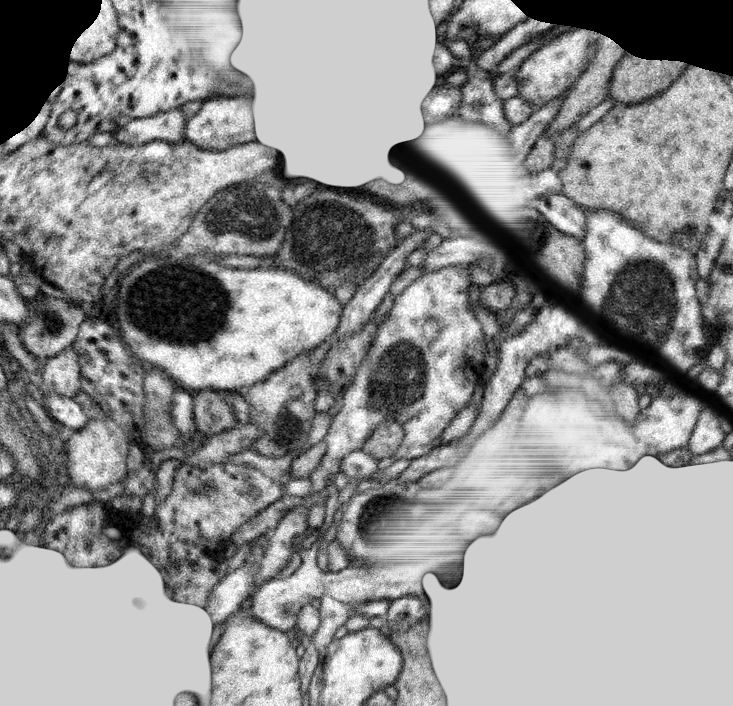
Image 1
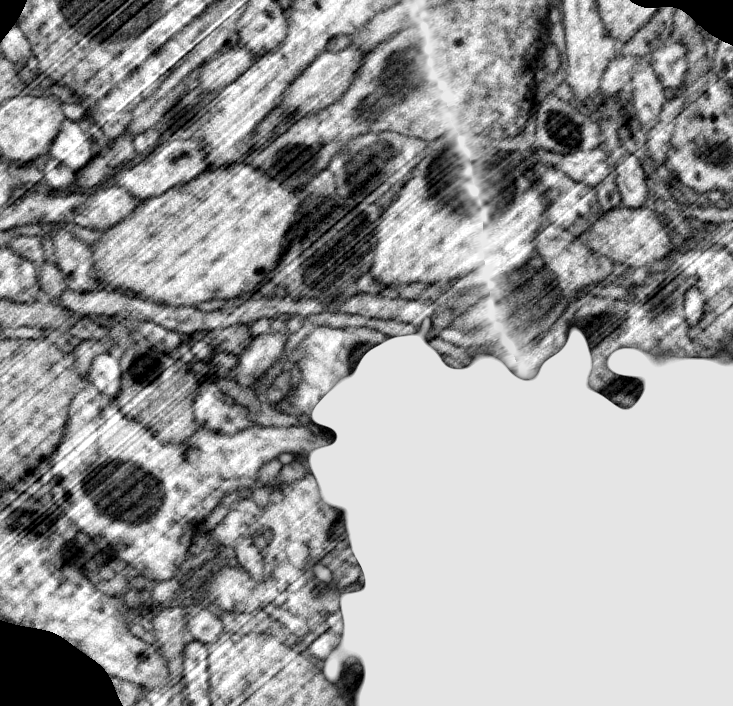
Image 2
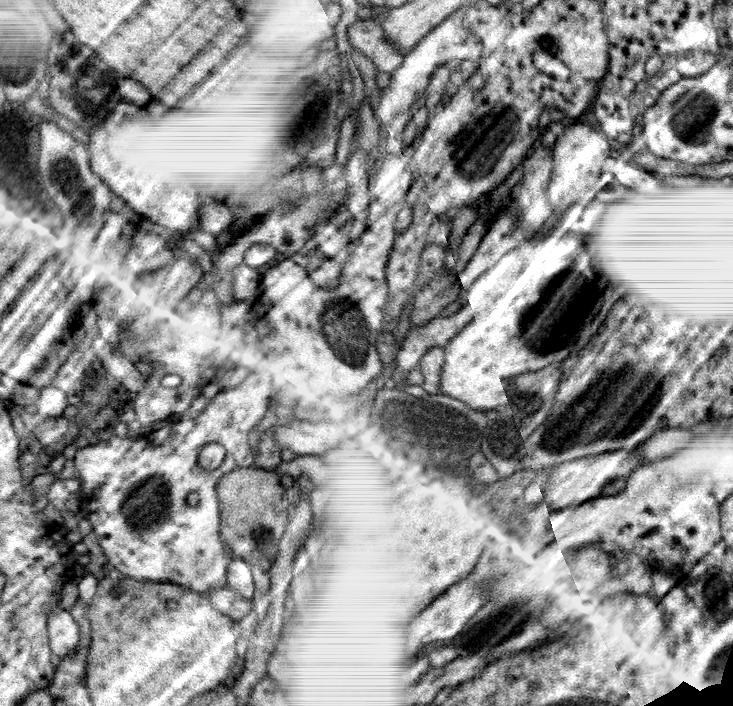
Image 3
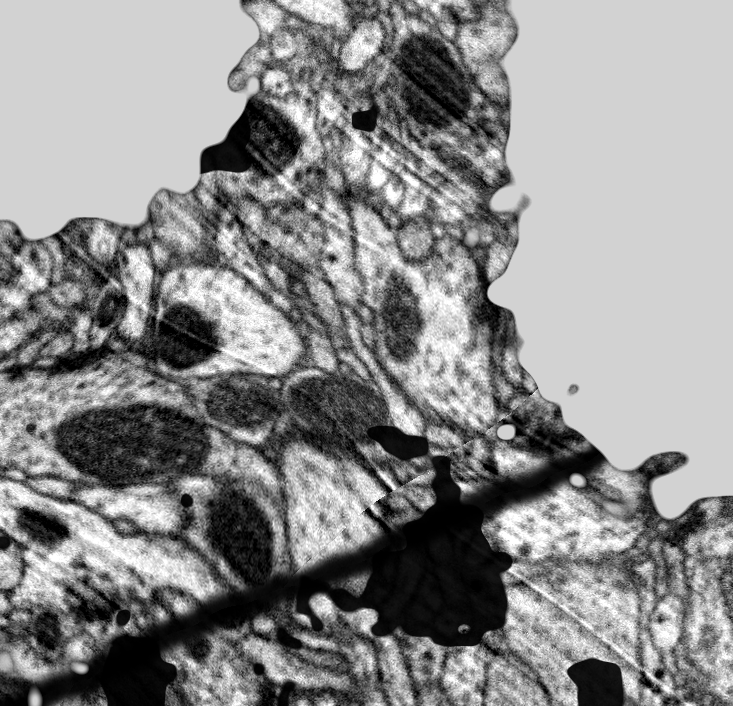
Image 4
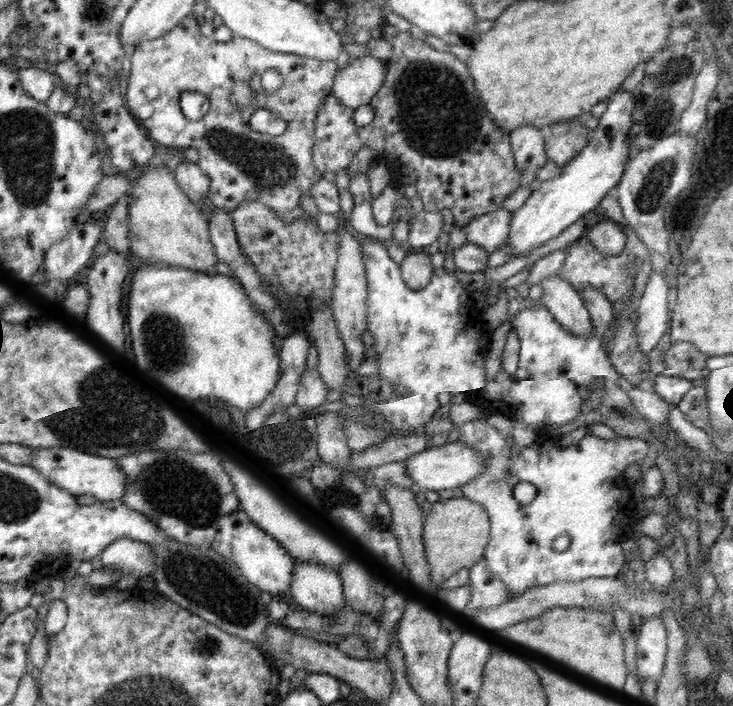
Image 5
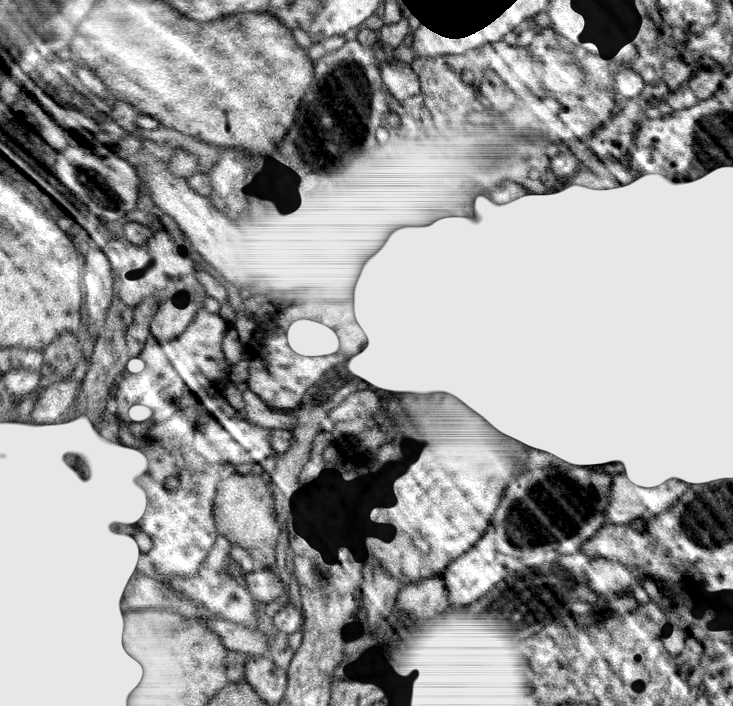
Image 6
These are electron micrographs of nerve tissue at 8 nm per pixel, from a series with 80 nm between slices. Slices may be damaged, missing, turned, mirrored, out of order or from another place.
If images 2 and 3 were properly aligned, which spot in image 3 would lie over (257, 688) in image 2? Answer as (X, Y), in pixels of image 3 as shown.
(13, 325)

